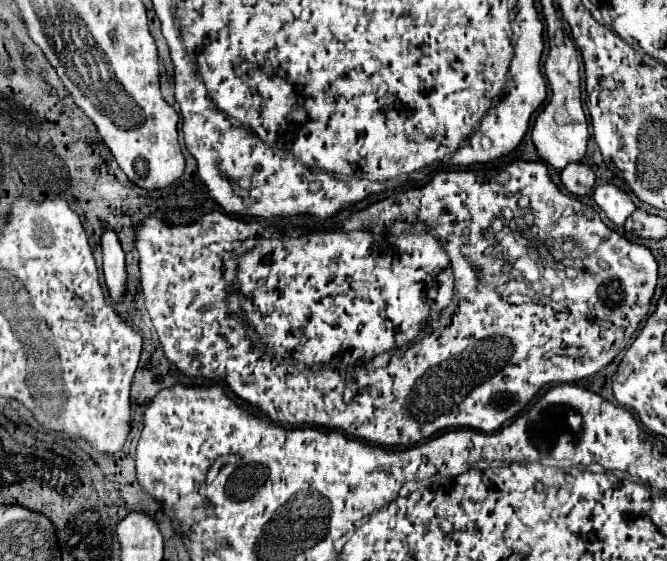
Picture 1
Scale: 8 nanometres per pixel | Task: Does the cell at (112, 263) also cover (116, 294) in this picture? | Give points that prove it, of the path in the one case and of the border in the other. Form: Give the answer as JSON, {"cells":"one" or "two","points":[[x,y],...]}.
{"cells":"one","points":[[116,279]]}

